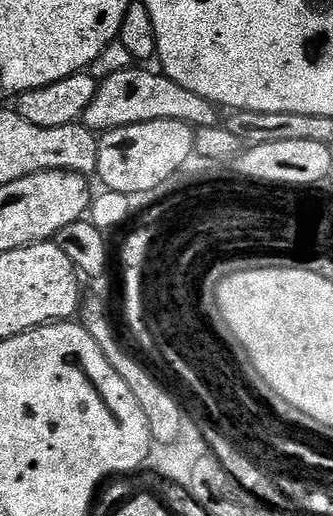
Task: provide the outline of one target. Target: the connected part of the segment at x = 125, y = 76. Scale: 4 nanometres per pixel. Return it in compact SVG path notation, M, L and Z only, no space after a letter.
M134 65L122 73L99 80L94 101L90 101L84 110L83 126L93 133L122 129L126 125L142 125L146 121L182 121L193 129L221 126L222 115L220 119L217 104L206 97L198 97L198 93L190 93L190 89L178 85L178 81L167 74L155 75L140 67L143 66Z

